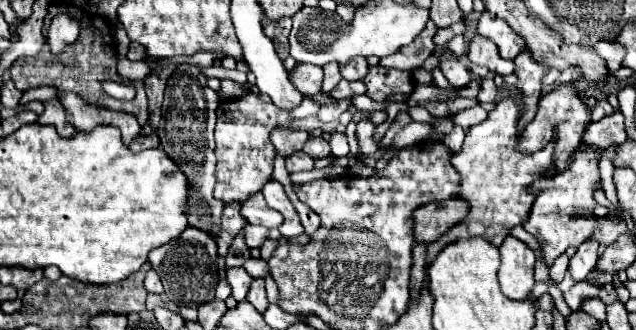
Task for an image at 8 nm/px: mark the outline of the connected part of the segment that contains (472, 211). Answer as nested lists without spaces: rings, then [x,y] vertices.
[[[513,98],[501,100],[497,108],[489,112],[487,120],[467,130],[463,148],[451,156],[451,164],[459,172],[457,198],[469,202],[469,214],[453,228],[451,234],[443,234],[437,242],[427,246],[425,268],[429,268],[433,258],[451,242],[481,236],[499,248],[505,236],[509,236],[511,228],[527,222],[533,204],[533,192],[529,192],[529,182],[545,178],[545,170],[553,168],[553,142],[549,142],[549,146],[531,156],[517,152],[515,150],[519,134],[517,118],[519,118],[517,102]]]

